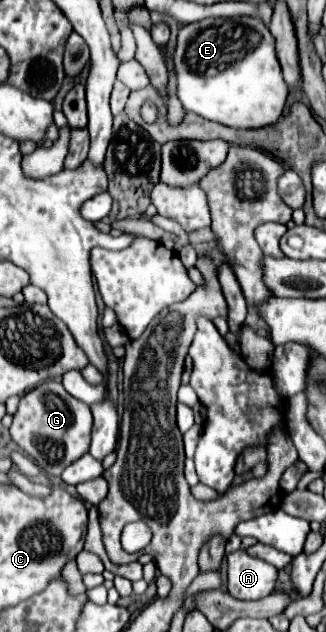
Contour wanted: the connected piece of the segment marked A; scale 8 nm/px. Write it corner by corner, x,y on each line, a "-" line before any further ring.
236,550
226,556
228,592
238,600
260,600
274,592
278,570
260,558

